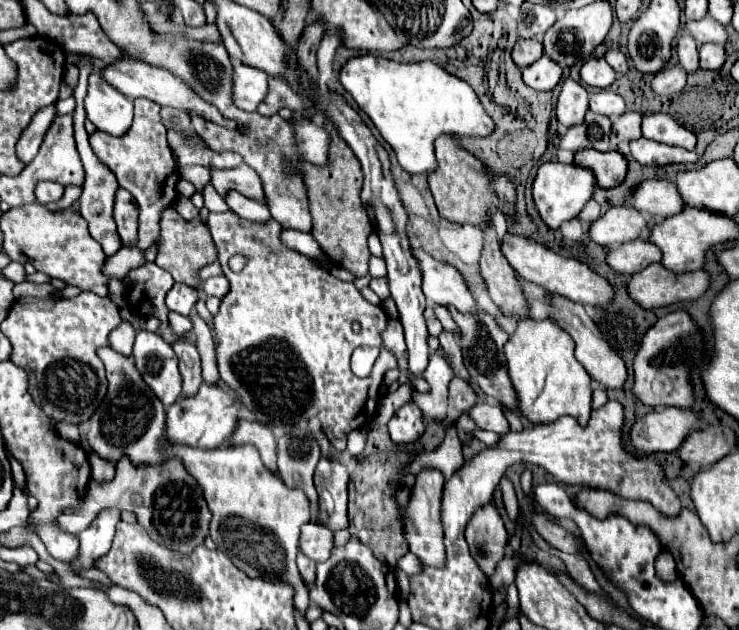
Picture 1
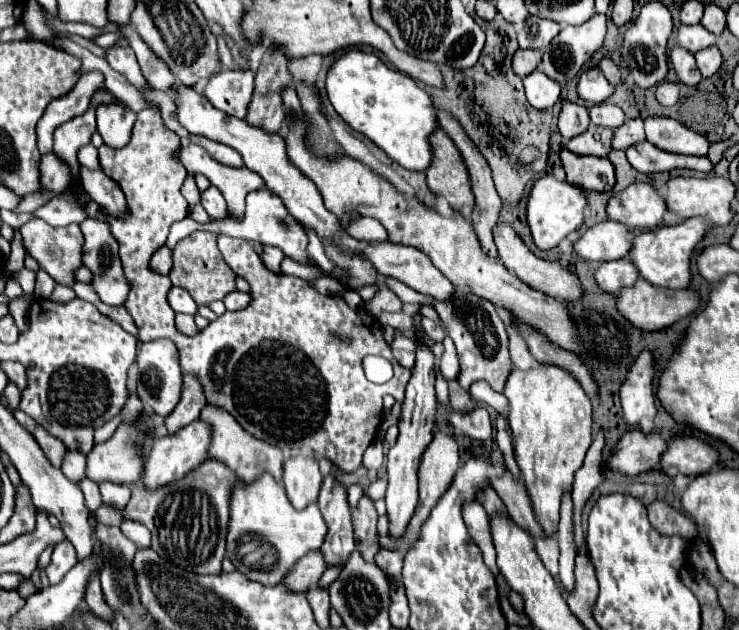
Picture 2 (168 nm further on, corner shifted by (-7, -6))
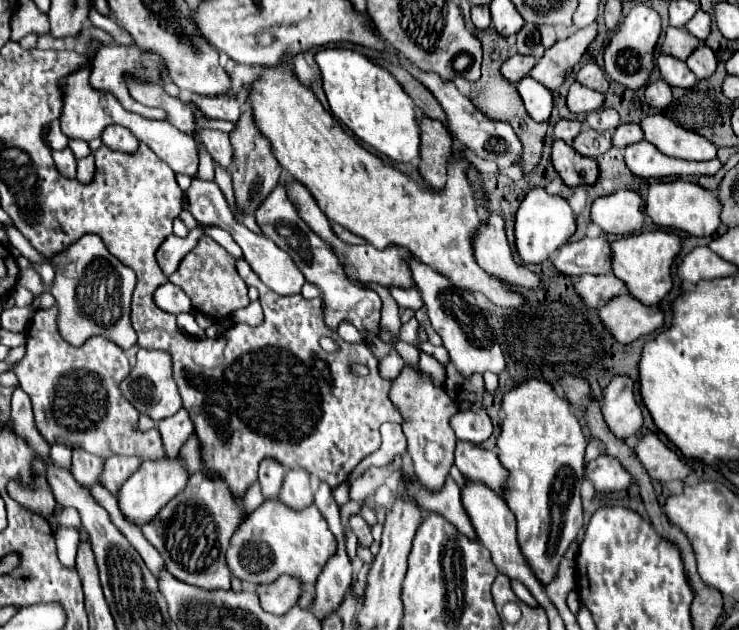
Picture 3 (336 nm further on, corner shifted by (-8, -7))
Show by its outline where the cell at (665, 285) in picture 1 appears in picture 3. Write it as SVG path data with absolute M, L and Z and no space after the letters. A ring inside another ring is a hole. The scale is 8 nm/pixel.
M629 292L609 300L599 310L599 316L621 344L647 336L659 330L665 322L665 314L659 306L645 306Z

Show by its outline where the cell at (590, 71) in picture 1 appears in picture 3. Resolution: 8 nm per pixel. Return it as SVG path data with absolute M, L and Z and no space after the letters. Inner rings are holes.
M573 82L567 94L567 106L573 114L587 114L593 110L599 110L605 102L605 94L591 90L579 82Z

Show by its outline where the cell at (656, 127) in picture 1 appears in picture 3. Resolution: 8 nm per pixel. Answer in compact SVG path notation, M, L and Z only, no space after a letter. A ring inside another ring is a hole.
M663 114L647 116L641 122L645 140L649 140L665 156L681 160L713 160L717 146L693 130L685 130Z

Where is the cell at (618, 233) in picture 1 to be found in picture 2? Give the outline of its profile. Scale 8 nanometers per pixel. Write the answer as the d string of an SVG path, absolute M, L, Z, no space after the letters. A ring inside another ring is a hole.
M604 221L604 223L590 227L574 243L574 251L586 263L624 259L630 251L628 233L630 233L628 227L624 227L616 221Z

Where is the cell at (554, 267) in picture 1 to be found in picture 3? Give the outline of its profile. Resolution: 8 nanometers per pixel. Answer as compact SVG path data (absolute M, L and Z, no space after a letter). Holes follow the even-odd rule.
M489 214L489 224L479 228L473 246L477 264L491 276L523 288L541 288L541 276L513 260L513 252L505 236L505 224L499 214Z

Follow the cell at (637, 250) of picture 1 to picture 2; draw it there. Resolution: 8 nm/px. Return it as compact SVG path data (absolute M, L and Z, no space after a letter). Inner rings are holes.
M618 259L618 261L608 261L602 263L596 273L594 273L596 285L602 291L608 293L618 293L624 287L632 287L638 279L636 267L628 259Z

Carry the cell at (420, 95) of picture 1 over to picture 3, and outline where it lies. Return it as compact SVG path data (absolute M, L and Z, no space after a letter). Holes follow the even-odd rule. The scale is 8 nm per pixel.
M347 48L321 50L315 60L321 70L323 90L327 94L331 114L377 152L395 162L417 164L421 144L419 118L411 96L403 90L395 76L387 68L371 62L367 56Z

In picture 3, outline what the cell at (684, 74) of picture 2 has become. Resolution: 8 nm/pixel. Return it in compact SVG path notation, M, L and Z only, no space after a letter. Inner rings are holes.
M659 54L655 60L659 72L663 74L665 82L671 86L679 86L679 88L693 88L697 82L697 76L687 68L687 64L683 60L677 60L669 54Z

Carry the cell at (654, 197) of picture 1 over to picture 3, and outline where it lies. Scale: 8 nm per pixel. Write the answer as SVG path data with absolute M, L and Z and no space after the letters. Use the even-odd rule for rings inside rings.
M621 190L613 196L601 196L593 202L591 220L607 234L623 236L643 228L645 212L643 198L633 190Z

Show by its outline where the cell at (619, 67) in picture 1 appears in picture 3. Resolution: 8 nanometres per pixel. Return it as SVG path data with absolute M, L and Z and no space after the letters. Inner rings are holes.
M587 62L579 72L577 72L577 80L591 88L591 90L599 90L599 92L607 92L609 90L609 80L607 74L601 66L597 66L595 62Z

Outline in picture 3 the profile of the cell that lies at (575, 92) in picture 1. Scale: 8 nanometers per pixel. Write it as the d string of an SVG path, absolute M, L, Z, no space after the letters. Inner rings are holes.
M559 120L559 122L555 124L555 138L571 144L573 138L581 132L581 126L583 126L583 124L581 124L579 120Z

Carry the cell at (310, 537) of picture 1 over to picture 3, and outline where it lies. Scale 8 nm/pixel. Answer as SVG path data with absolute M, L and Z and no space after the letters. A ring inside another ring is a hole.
M281 576L273 584L257 586L257 592L261 598L261 606L267 612L285 614L289 608L293 608L299 602L303 584L295 576Z

